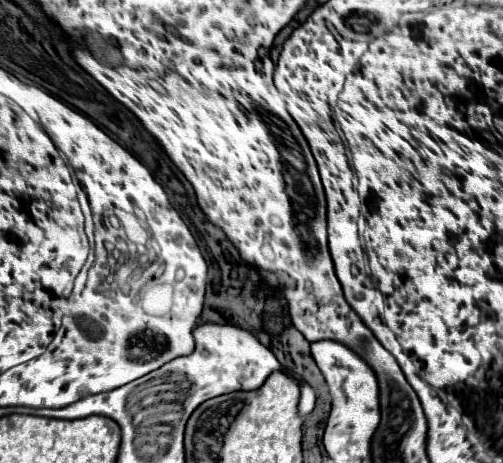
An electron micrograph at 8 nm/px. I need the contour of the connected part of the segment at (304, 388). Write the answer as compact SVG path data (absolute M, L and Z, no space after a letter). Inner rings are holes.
M304 383L300 388L298 413L300 413L302 417L306 417L308 413L312 413L312 409L314 409L314 403L316 403L314 389L312 389L310 385L306 385L306 383Z

